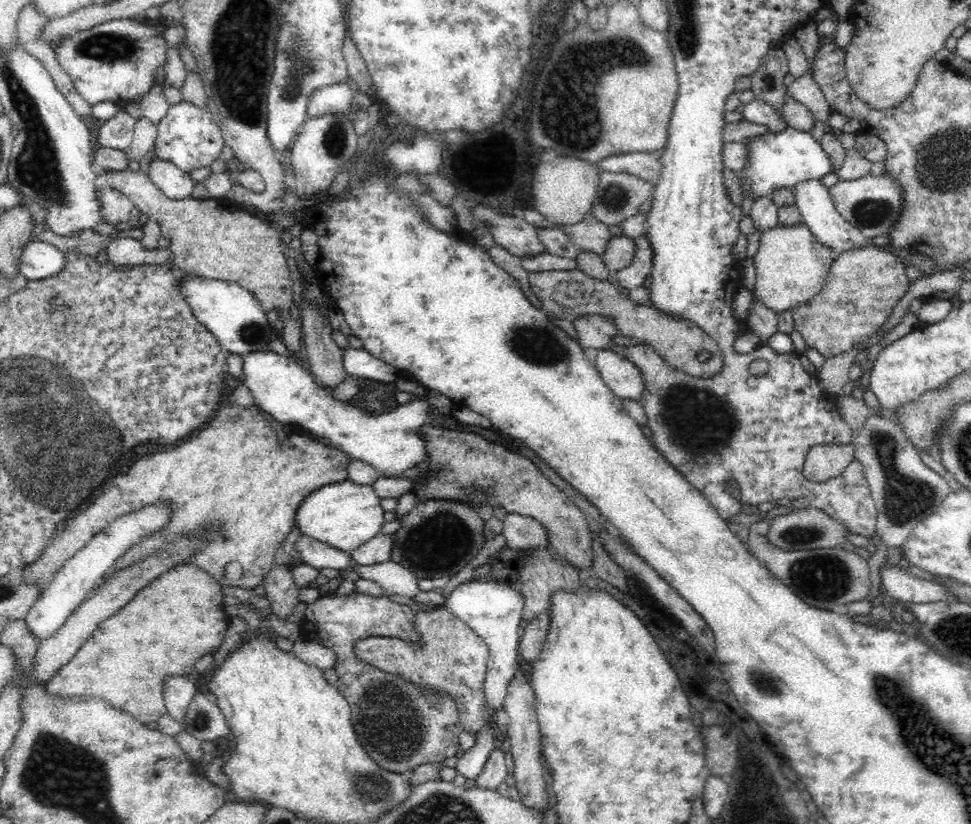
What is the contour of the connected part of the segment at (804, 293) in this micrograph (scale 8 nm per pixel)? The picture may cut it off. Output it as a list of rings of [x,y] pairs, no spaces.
[[[801,222],[793,227],[777,225],[765,230],[754,259],[755,297],[769,310],[782,314],[812,302],[822,292],[835,257],[832,256],[832,250],[820,245],[810,229]]]

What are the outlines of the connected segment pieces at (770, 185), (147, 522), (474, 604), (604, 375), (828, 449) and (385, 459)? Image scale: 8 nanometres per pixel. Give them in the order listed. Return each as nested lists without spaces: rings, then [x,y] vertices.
[[[788,128],[777,133],[769,130],[762,135],[747,139],[744,143],[744,166],[738,170],[739,189],[743,200],[751,198],[752,202],[759,198],[770,199],[775,190],[795,189],[802,181],[819,180],[830,173],[828,155],[822,151],[820,143],[814,141],[812,135]]]
[[[152,505],[132,511],[117,518],[111,525],[100,531],[100,534],[97,534],[82,550],[69,558],[64,566],[56,571],[48,588],[44,589],[24,618],[24,623],[28,631],[34,635],[36,642],[54,636],[63,627],[66,619],[88,598],[97,584],[100,584],[101,577],[114,564],[116,558],[120,558],[132,544],[140,542],[144,536],[150,536],[152,532],[162,528],[168,522],[168,518],[170,518],[168,505],[157,507]]]
[[[483,579],[471,580],[457,586],[446,597],[444,606],[460,620],[464,621],[488,647],[487,671],[484,681],[484,694],[489,712],[504,709],[506,688],[516,672],[516,654],[521,637],[520,621],[523,619],[523,596],[512,586],[496,581],[483,582]]]
[[[612,347],[599,350],[595,368],[602,381],[621,401],[638,400],[644,388],[638,368],[623,358],[623,353]]]
[[[835,444],[817,445],[808,452],[804,462],[804,476],[828,476],[834,478],[842,472],[842,466],[856,460],[854,445]]]
[[[263,349],[242,355],[242,361],[242,382],[252,394],[254,404],[276,421],[330,440],[351,459],[373,466],[384,477],[409,474],[428,458],[425,442],[419,436],[419,430],[433,408],[426,398],[398,405],[388,413],[372,415],[362,407],[334,399],[329,391],[316,384],[309,372],[288,356]]]

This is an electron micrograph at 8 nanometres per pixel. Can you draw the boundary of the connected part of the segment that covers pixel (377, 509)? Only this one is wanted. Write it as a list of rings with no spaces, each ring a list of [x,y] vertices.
[[[346,479],[321,486],[312,494],[308,494],[300,502],[292,523],[301,535],[350,554],[352,550],[379,534],[380,528],[385,524],[384,513],[372,485],[357,485]]]

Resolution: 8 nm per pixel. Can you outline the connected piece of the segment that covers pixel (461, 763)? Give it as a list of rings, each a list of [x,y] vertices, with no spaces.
[[[494,725],[482,731],[475,740],[475,744],[467,750],[457,761],[454,769],[457,775],[462,775],[466,780],[476,779],[483,766],[486,764],[492,748],[497,747],[497,737],[494,740]]]

